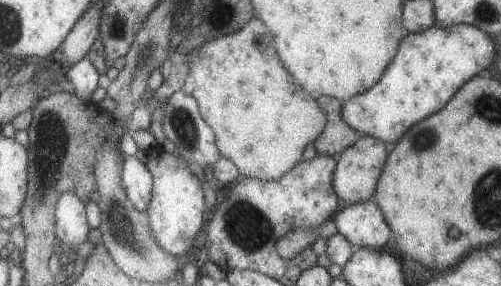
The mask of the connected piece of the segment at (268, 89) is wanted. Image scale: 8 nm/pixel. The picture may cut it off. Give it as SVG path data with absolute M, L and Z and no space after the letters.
M252 18L240 33L207 41L188 53L188 57L189 73L192 77L190 92L198 102L202 117L213 129L221 155L231 159L240 174L264 181L280 179L302 159L305 147L310 143L314 144L323 132L327 115L308 93L304 93L294 83L294 79L276 55L270 29L266 29L262 21Z

